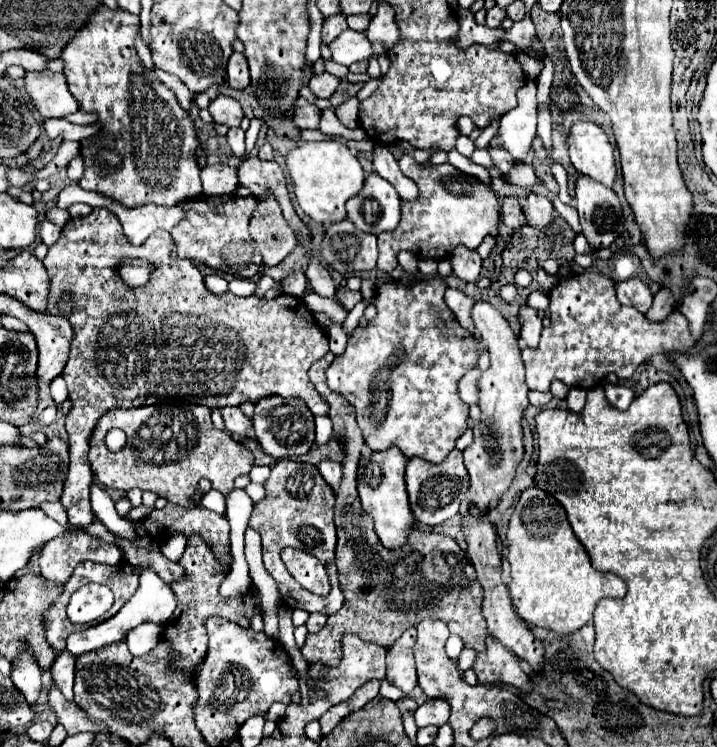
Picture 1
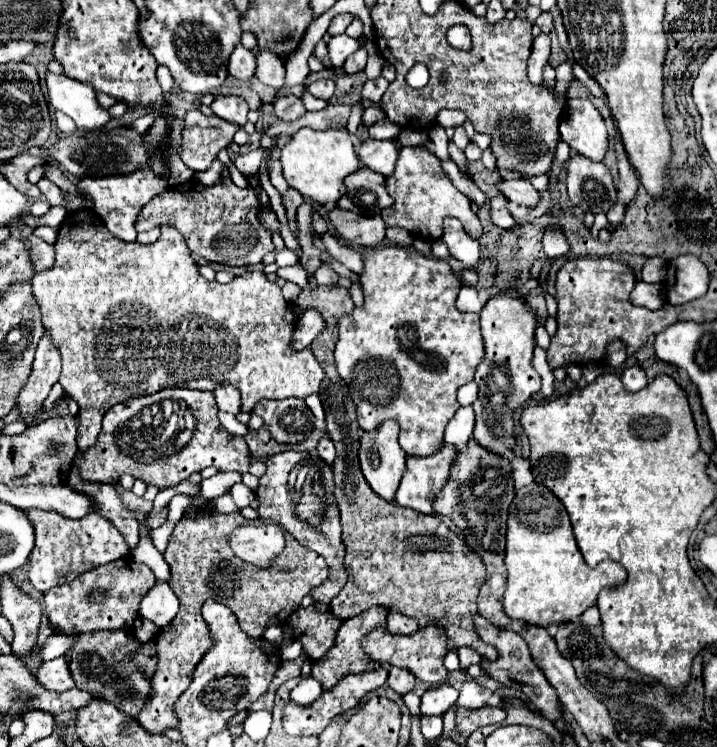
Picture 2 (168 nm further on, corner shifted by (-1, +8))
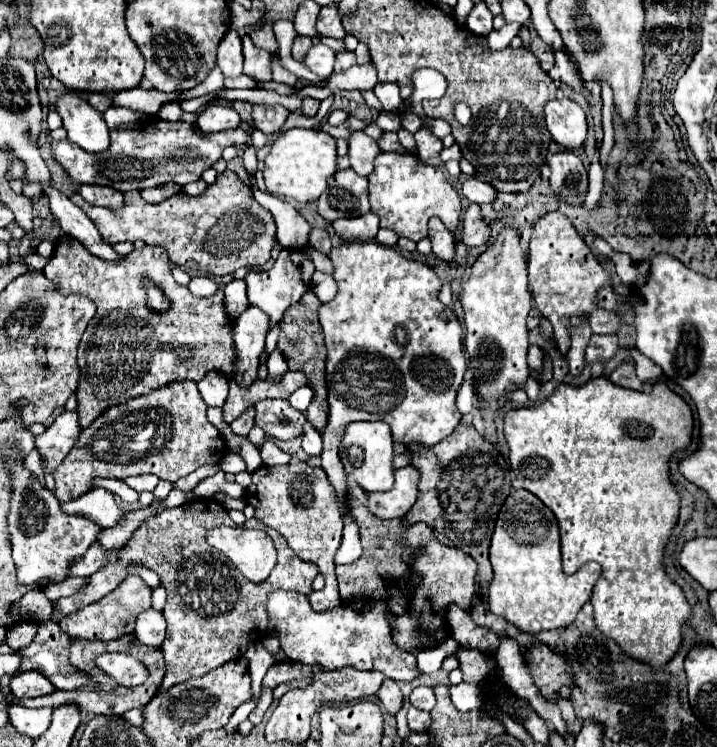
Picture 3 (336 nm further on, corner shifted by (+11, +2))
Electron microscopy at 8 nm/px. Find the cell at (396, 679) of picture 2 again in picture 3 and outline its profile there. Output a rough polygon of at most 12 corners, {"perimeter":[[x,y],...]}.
{"perimeter":[[384,680],[378,698],[388,714],[396,714],[402,692],[394,680]]}

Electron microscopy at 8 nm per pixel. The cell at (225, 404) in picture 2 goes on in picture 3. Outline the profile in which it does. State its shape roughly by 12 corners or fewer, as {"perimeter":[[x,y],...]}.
{"perimeter":[[210,370],[198,382],[202,400],[222,408],[228,378]]}

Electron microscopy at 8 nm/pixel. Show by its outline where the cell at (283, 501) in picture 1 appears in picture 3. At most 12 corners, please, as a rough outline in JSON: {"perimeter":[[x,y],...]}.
{"perimeter":[[300,460],[260,466],[244,498],[340,606],[334,554],[342,518],[326,472]]}

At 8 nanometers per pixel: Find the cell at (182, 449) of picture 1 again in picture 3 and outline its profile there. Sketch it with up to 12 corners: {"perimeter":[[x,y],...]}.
{"perimeter":[[196,382],[112,406],[52,472],[56,498],[94,478],[176,482],[228,446]]}

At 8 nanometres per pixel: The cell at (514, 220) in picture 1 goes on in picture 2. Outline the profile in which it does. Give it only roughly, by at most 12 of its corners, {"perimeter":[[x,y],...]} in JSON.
{"perimeter":[[504,194],[492,198],[492,220],[500,228],[512,228],[514,218]]}

